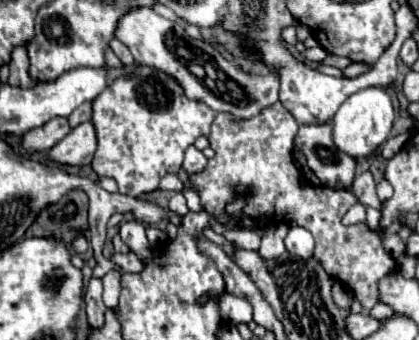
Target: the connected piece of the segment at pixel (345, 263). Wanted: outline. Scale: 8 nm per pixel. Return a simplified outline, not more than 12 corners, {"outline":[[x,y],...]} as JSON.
{"outline":[[280,102],[212,124],[216,154],[190,182],[224,218],[290,220],[364,310],[396,260],[366,222],[352,190],[308,186],[298,122]]}

